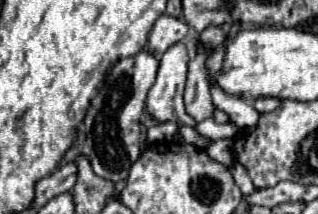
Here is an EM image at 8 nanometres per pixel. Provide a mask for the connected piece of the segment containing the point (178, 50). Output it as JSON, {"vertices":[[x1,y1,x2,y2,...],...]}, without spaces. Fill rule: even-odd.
{"vertices":[[177,42,173,44,159,60,159,70,157,70,157,80,153,84,153,88,149,90,149,96,147,96,147,110,153,118,157,118,159,122,167,122,167,120,173,120,177,122,179,126,185,124,185,126,191,126,195,128,195,120,185,112,185,106,183,106,183,90,185,90,185,80,187,80,187,62,189,62,189,54,187,54,187,46,183,42]]}

